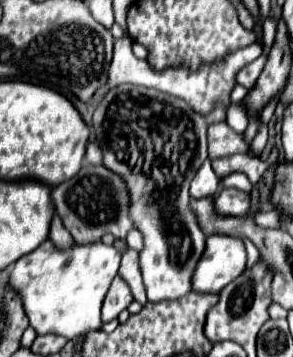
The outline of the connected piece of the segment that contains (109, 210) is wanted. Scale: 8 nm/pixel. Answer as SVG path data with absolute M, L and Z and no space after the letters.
M84 163L76 177L52 189L52 201L64 227L80 245L96 243L106 233L114 235L116 239L126 239L128 231L134 229L134 221L130 217L130 193L126 189L126 181L118 173L110 173L110 169L106 169L104 165L94 167Z

